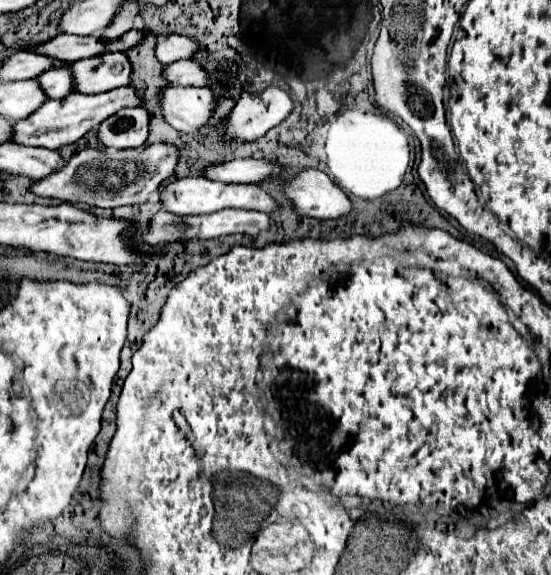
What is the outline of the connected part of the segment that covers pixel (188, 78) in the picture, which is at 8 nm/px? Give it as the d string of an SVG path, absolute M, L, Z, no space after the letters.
M178 60L166 66L166 78L170 84L182 86L208 86L210 76L204 66L196 60Z

